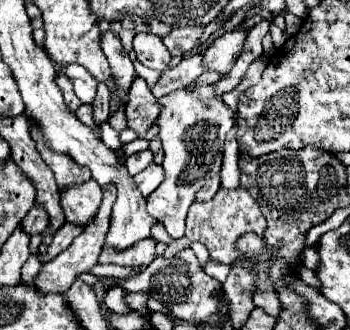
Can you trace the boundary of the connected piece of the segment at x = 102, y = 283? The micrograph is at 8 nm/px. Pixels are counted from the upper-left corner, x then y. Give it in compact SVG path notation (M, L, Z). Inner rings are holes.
M99 278L91 288L93 288L93 292L95 292L95 296L97 296L97 300L99 300L99 304L103 302L103 296L105 296L105 292L107 290L111 290L111 288L115 288L115 286L121 286L119 284L119 280L117 278Z

